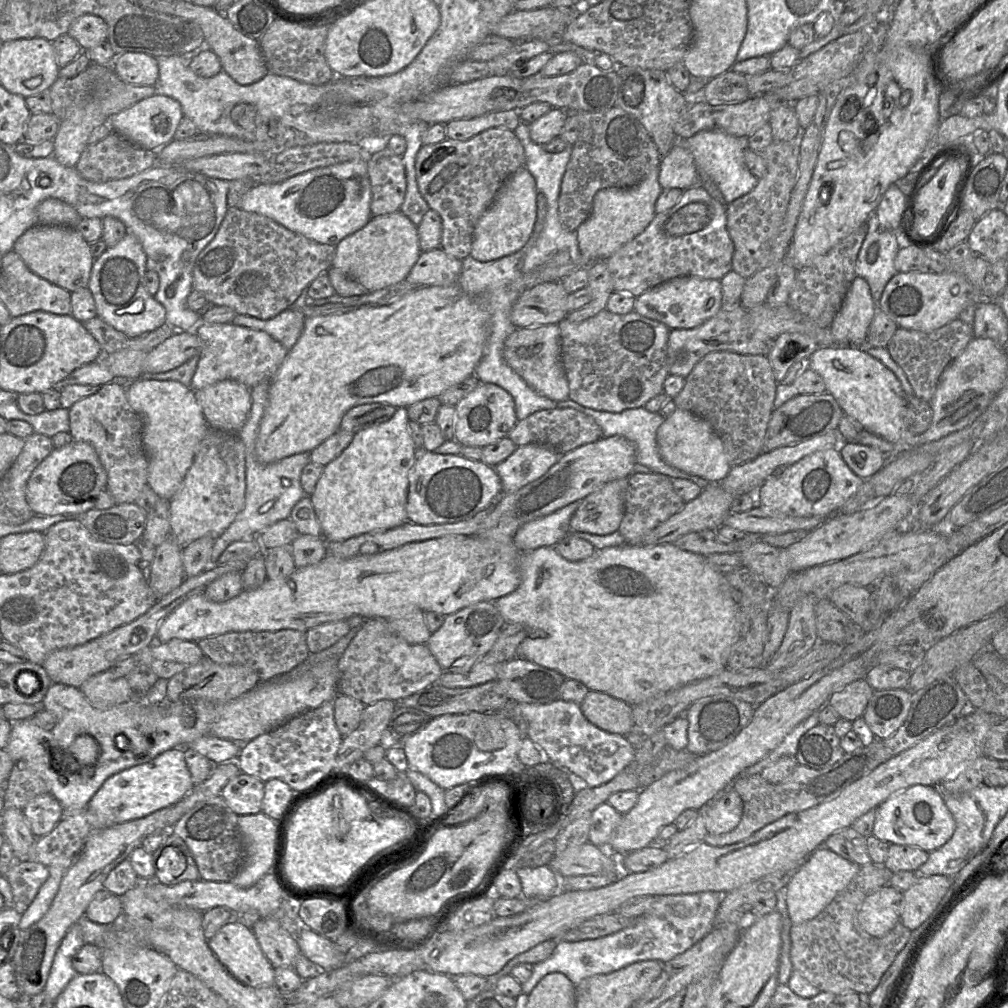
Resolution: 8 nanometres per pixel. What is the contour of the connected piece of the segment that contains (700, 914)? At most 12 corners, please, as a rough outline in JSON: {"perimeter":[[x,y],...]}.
{"perimeter":[[724,893],[654,895],[631,927],[562,941],[533,965],[577,986],[632,963],[664,964],[714,928]]}

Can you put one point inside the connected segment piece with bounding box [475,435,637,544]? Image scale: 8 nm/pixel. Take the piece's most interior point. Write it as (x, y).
(580, 472)

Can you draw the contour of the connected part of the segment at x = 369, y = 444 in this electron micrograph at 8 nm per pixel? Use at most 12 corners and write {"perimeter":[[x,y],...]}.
{"perimeter":[[408,408],[355,433],[309,497],[326,542],[408,521]]}

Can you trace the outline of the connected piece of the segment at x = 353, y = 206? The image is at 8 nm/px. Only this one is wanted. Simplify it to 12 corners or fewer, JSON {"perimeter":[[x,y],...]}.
{"perimeter":[[367,159],[255,183],[239,207],[336,246],[372,218]]}

